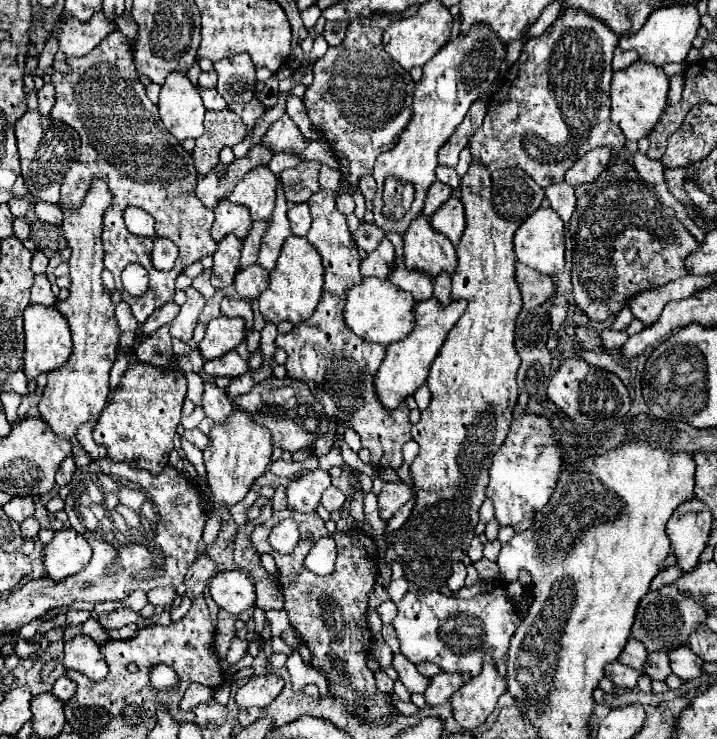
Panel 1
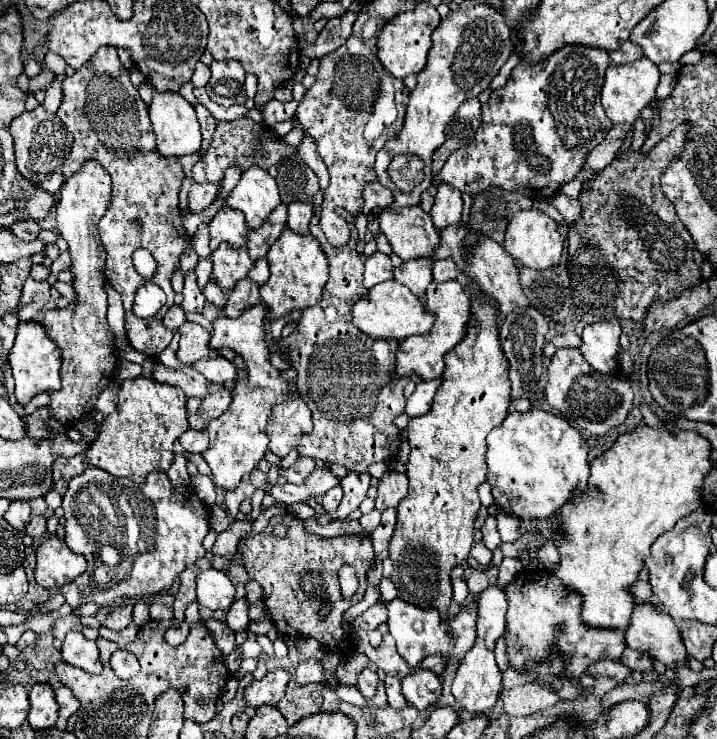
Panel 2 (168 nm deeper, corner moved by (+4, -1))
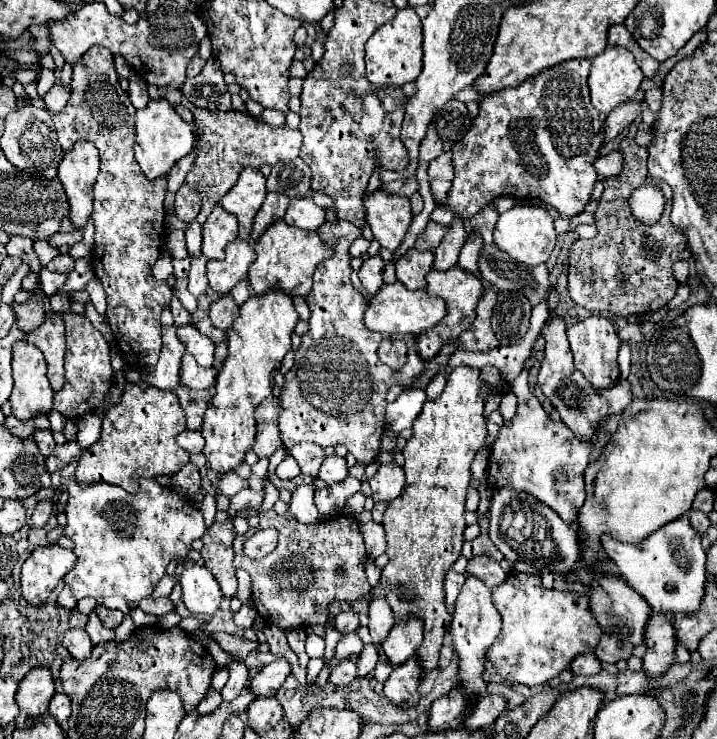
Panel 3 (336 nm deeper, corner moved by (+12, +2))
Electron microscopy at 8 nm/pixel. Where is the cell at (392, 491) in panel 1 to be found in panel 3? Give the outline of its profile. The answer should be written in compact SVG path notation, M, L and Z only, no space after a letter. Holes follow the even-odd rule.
M388 463L388 465L382 465L376 471L376 475L368 479L368 483L372 487L374 501L390 503L404 489L404 471L398 463Z

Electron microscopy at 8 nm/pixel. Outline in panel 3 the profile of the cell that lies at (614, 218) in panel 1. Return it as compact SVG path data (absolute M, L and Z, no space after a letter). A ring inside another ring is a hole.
M624 137L618 145L618 151L624 155L624 167L616 177L604 179L604 193L594 213L594 225L598 235L594 239L578 239L570 247L570 265L568 265L568 293L572 301L592 313L608 311L612 315L630 317L646 315L662 309L676 295L678 281L672 273L672 265L680 259L688 259L690 251L686 247L684 235L656 235L654 229L660 225L670 225L670 201L672 189L666 183L660 183L666 197L666 207L662 213L662 223L646 227L634 223L632 211L628 207L628 197L636 187L658 183L650 179L646 171L648 151L636 143L636 139Z

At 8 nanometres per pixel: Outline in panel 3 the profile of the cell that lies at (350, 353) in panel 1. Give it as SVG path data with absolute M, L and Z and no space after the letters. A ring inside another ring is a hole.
M336 219L336 221L326 221L320 227L318 235L324 241L324 245L332 249L332 257L324 259L316 267L314 287L312 287L312 293L306 297L306 303L312 313L310 329L306 335L302 335L302 343L294 353L294 367L284 375L286 383L284 383L282 395L280 395L282 413L278 417L280 437L284 443L284 449L288 449L288 451L302 441L316 443L324 449L344 445L348 449L348 453L352 453L356 457L356 463L370 465L380 453L380 437L386 429L384 411L386 411L388 389L392 385L407 386L412 383L416 377L420 377L424 363L416 353L414 337L408 337L408 335L402 337L402 341L408 345L408 357L406 357L406 364L399 371L388 369L384 363L380 363L380 357L376 357L376 349L378 349L380 341L384 339L384 335L372 333L364 327L362 317L364 317L364 309L366 309L368 301L362 297L360 291L354 289L354 285L350 281L352 255L348 253L348 249L352 245L352 241L362 235L362 231L356 225L352 225L350 221Z

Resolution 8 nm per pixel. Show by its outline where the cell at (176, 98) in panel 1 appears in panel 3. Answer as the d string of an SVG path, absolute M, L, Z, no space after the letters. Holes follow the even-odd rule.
M152 99L144 109L136 113L136 161L148 179L168 175L172 165L192 151L194 133L192 125L186 123L166 99Z

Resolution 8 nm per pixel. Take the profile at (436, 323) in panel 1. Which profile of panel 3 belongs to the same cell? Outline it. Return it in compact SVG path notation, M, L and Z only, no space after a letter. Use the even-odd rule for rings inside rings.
M458 265L452 267L452 269L448 269L448 271L436 271L436 269L432 269L426 275L426 291L432 297L442 297L446 301L446 305L448 305L448 313L444 315L444 321L440 321L440 325L436 325L436 329L428 329L428 333L420 333L420 335L414 337L416 351L422 357L422 361L434 359L444 345L454 343L458 339L458 335L474 323L476 303L478 303L478 299L482 295L482 281L476 279L474 275L464 273Z

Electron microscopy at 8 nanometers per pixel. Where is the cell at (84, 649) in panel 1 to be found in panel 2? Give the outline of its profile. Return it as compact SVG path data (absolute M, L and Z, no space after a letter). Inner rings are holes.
M72 630L66 634L64 646L62 646L62 658L64 662L78 666L90 674L100 674L102 664L98 658L98 648L94 640L86 640L82 632Z

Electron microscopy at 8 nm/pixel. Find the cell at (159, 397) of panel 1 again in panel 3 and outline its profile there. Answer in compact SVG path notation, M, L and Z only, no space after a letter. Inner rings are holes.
M128 385L120 401L106 411L100 439L82 451L76 467L76 479L80 483L106 481L124 487L128 493L136 493L140 477L174 475L188 463L190 455L176 445L176 435L184 429L186 417L174 391L162 391L150 385Z

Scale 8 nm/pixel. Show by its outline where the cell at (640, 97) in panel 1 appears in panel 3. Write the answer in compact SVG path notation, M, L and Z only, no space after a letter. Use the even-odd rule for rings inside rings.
M606 47L604 53L600 53L598 57L592 59L592 69L590 69L590 77L588 77L594 109L608 115L614 107L632 101L640 89L642 79L644 79L642 69L640 69L640 65L636 65L636 59L632 57L632 53L628 53L628 49Z

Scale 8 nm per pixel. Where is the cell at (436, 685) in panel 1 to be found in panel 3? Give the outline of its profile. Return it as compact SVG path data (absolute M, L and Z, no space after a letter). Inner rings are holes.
M410 657L406 663L398 665L388 681L384 683L384 695L396 703L402 709L412 709L420 701L420 677L422 677L422 667L414 657Z

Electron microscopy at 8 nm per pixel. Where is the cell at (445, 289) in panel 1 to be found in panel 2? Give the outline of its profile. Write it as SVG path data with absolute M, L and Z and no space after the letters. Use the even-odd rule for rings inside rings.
M444 258L444 260L434 262L434 282L436 284L456 280L456 278L458 278L458 268L452 258Z

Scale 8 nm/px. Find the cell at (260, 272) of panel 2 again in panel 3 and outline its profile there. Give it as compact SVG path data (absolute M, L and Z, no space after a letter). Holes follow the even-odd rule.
M240 281L230 293L232 293L234 301L236 301L238 305L242 305L242 303L250 297L250 283L248 283L248 281Z

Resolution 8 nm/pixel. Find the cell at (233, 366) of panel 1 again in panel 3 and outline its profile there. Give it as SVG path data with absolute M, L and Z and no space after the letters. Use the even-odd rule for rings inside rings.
M184 353L182 357L182 383L188 389L208 389L216 381L216 367L200 367L190 353Z

